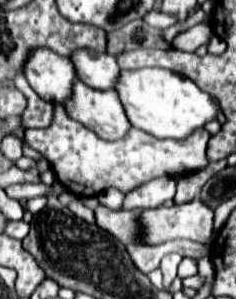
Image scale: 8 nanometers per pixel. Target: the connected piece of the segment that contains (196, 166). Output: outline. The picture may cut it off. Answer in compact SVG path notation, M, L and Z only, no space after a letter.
M56 104L54 122L48 128L28 128L24 134L24 142L48 158L60 184L78 198L98 196L110 186L128 192L142 182L158 176L186 176L190 172L198 172L208 164L208 140L210 134L204 128L198 130L194 136L188 136L186 140L158 140L148 132L132 128L126 134L126 140L108 142L98 138L84 124L72 120L60 104Z

